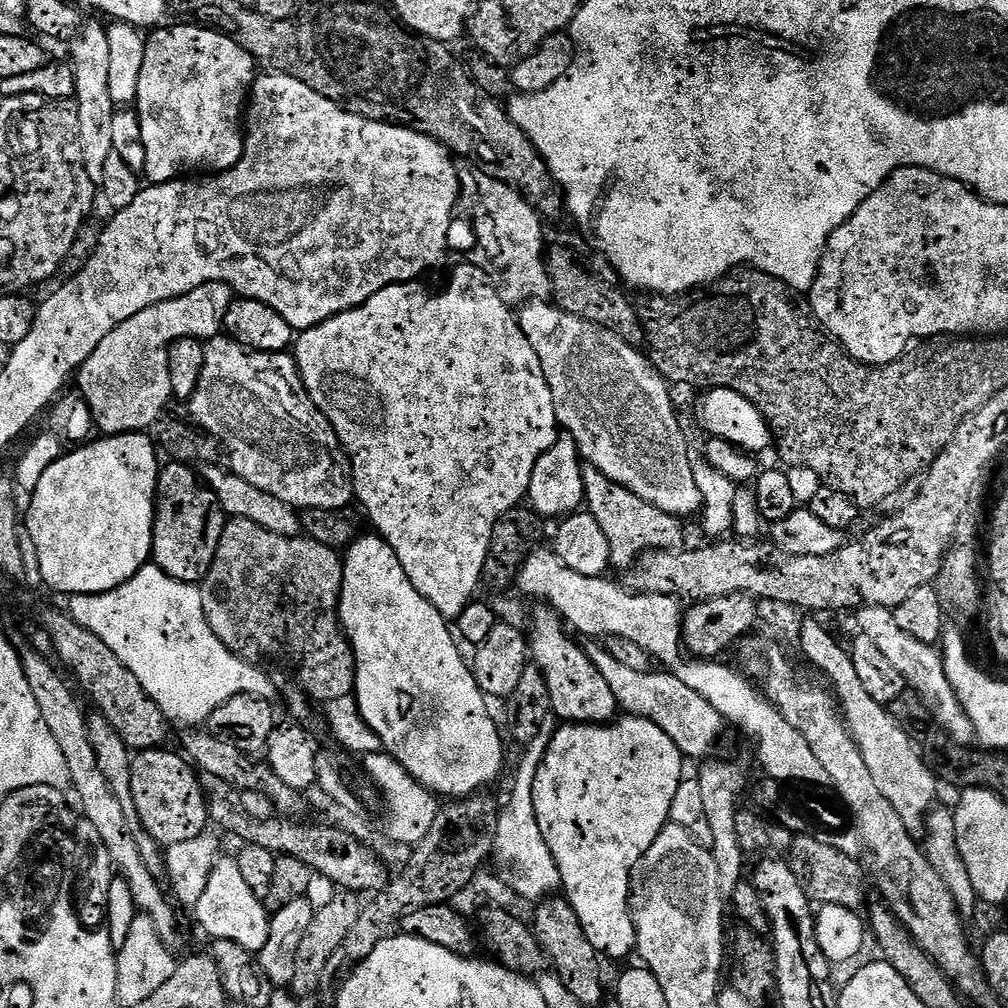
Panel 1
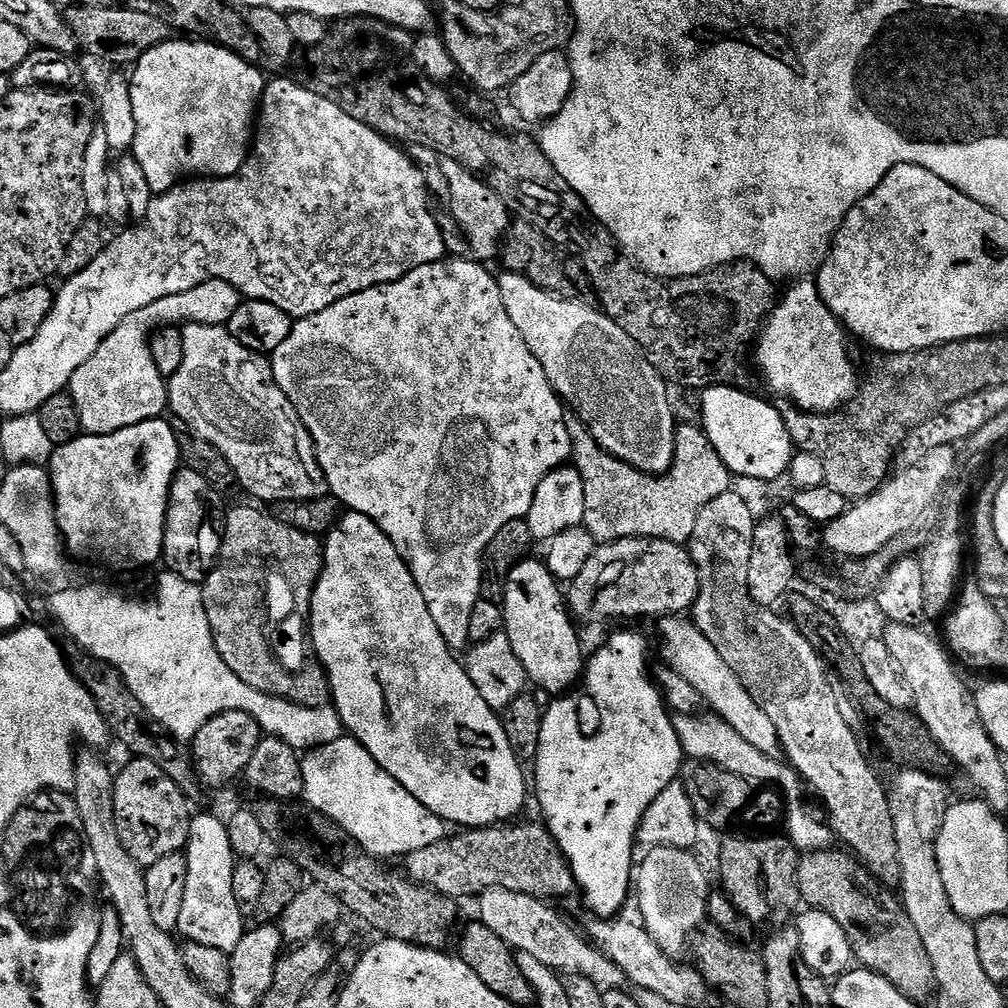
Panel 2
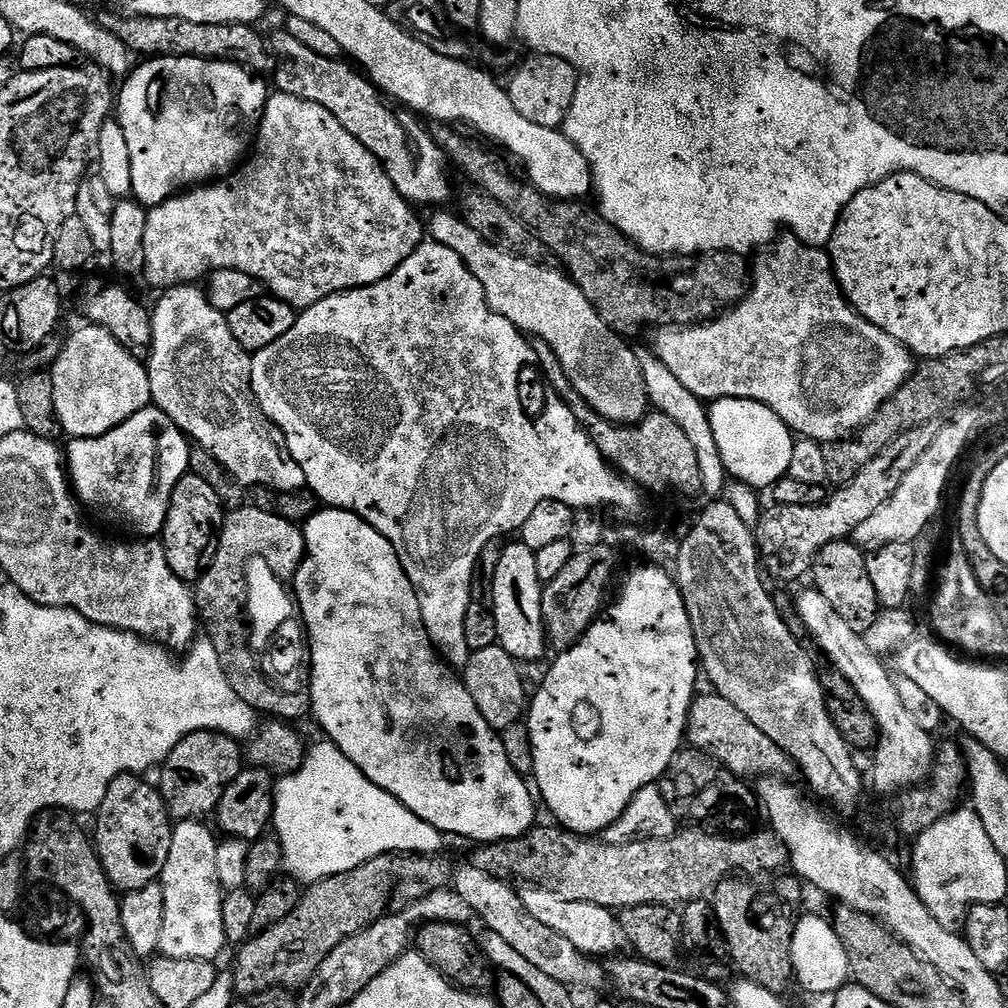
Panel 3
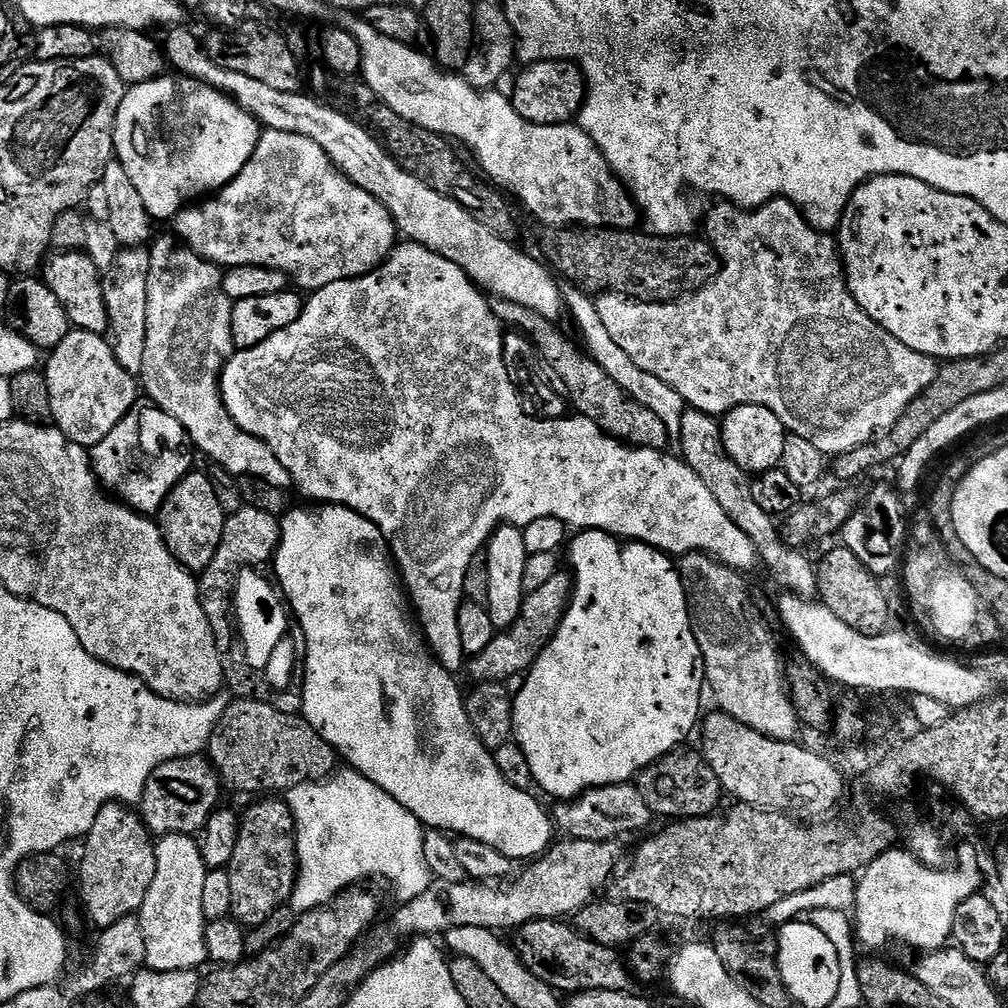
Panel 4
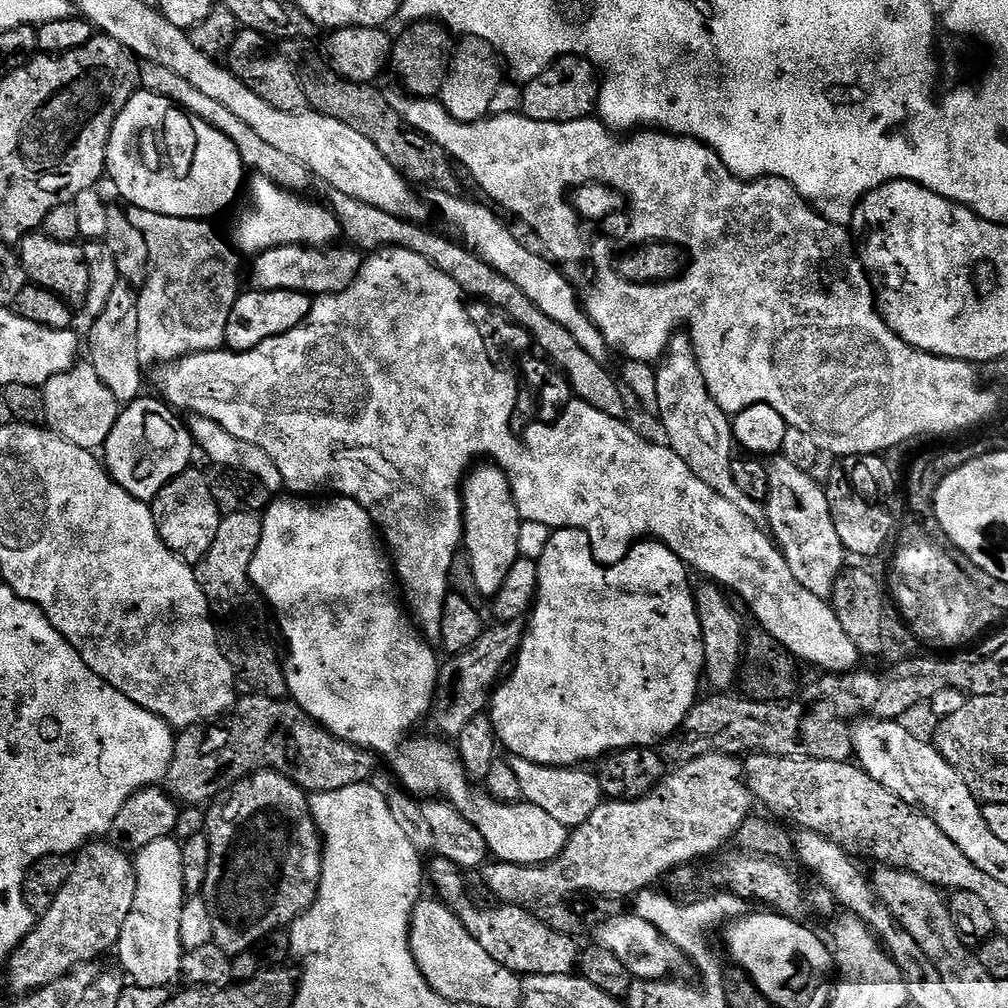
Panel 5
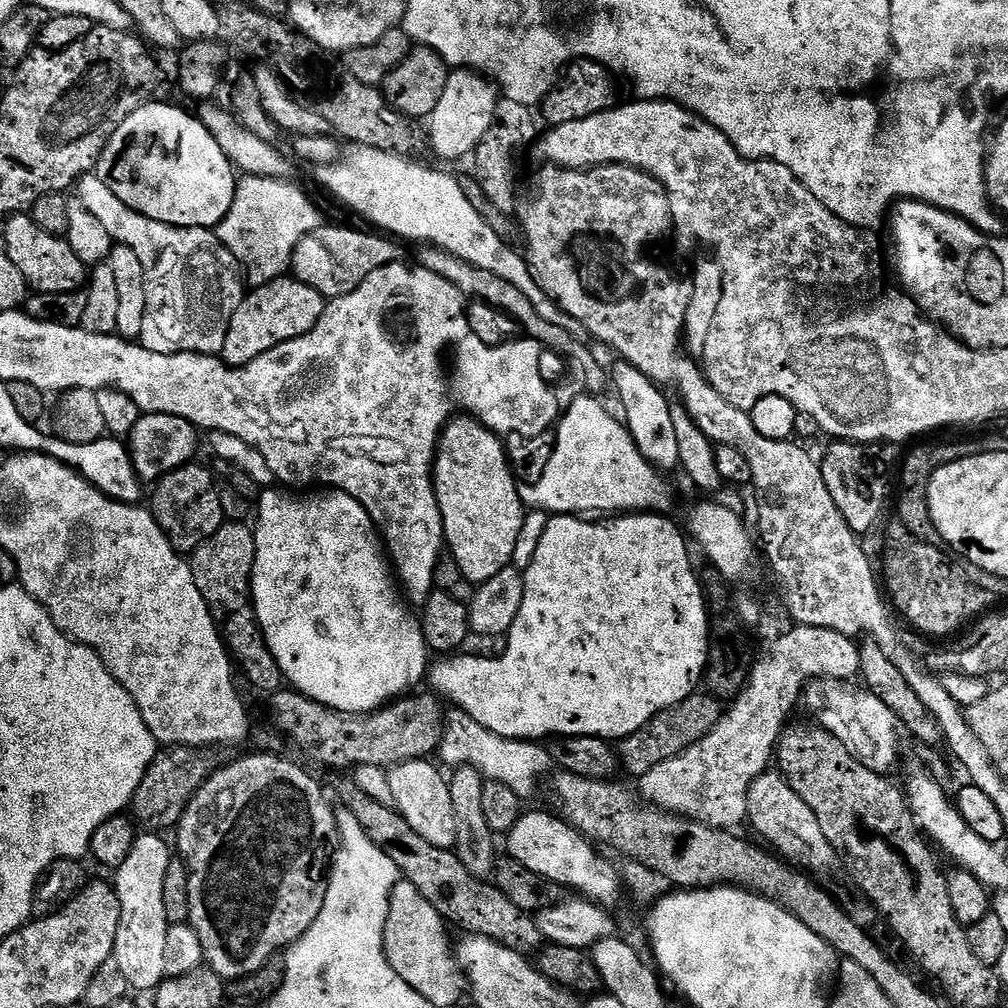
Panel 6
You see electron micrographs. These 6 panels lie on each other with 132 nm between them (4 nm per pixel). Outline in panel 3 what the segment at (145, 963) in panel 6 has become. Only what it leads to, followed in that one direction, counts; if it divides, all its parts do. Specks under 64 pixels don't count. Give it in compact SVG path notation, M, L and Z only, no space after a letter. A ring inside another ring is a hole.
M181 820L173 827L170 858L166 858L166 866L158 881L164 892L159 955L170 960L215 961L216 955L226 948L222 930L225 893L220 886L216 865L218 836L204 824L207 823L200 820Z

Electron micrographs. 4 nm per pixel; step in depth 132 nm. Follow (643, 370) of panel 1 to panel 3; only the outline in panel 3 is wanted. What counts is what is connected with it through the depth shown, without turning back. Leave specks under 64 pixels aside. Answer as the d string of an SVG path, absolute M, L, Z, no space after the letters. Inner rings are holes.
M436 210L430 224L430 236L433 241L458 254L462 262L482 282L488 304L499 316L510 321L515 328L525 334L531 334L536 340L544 340L560 360L566 378L572 384L572 389L589 405L600 417L606 418L612 424L627 426L637 424L650 411L648 395L646 394L645 379L642 378L641 364L636 350L632 350L619 333L612 330L608 323L596 312L596 307L589 302L586 294L563 271L555 272L547 268L547 263L525 260L511 250L505 250L501 245L486 242L478 230L472 228L467 219L459 220L448 210Z

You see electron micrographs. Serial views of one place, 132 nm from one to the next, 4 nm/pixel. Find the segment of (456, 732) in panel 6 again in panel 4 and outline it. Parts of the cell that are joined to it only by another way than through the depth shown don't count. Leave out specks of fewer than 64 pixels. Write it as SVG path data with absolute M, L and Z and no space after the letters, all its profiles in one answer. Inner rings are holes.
M635 783L607 784L601 788L592 788L583 792L575 800L566 800L555 805L550 815L555 827L564 831L565 837L574 840L615 841L616 836L624 836L627 832L638 832L654 820L646 801L639 794Z

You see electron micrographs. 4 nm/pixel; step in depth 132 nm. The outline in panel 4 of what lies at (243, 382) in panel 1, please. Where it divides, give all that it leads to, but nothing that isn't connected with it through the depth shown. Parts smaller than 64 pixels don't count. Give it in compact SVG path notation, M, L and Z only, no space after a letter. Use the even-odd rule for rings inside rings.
M157 235L150 244L149 301L146 305L146 352L143 355L139 379L148 391L147 399L166 414L173 416L186 430L189 441L200 448L213 464L220 464L239 478L257 476L270 486L291 489L290 474L270 450L266 442L246 434L234 422L220 396L220 374L234 351L232 342L231 298L224 292L224 272L219 264L203 260L197 252L185 246L175 235Z

